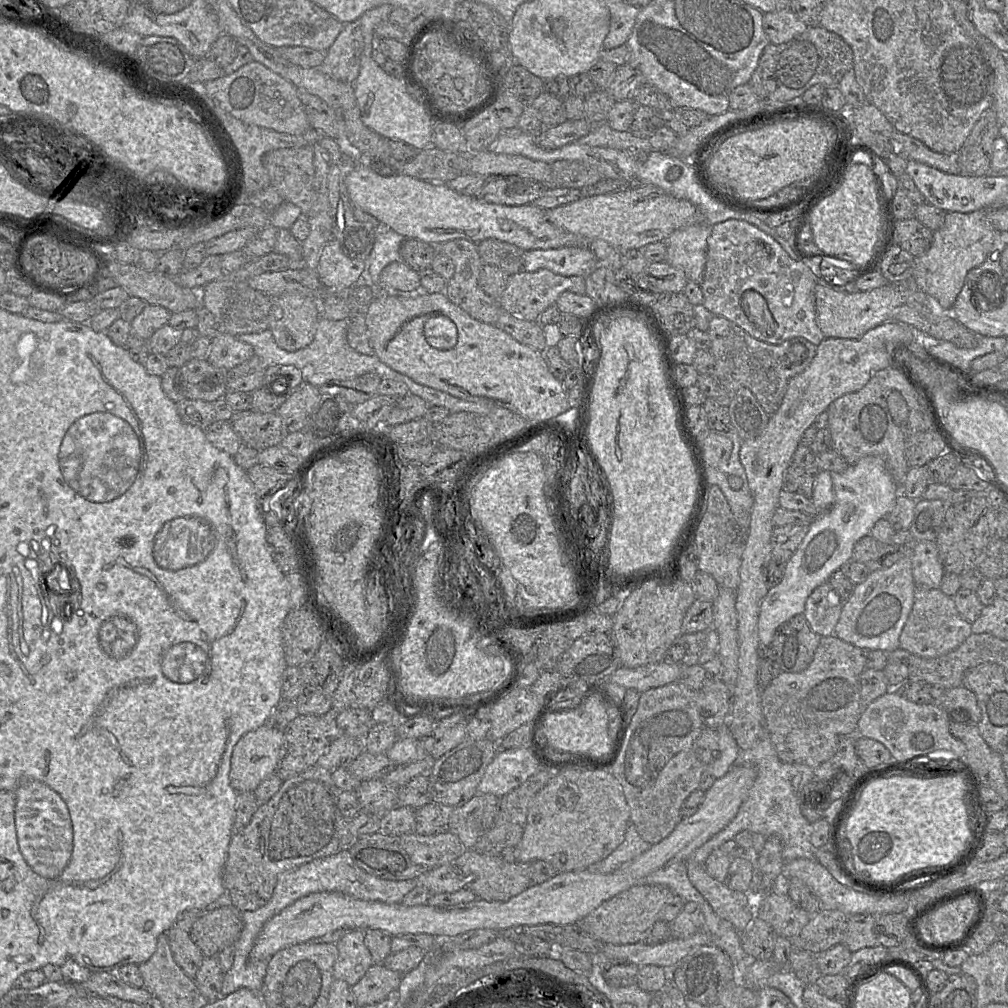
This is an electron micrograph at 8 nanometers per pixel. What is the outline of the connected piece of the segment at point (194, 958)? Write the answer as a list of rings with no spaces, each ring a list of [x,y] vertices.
[[[189,910],[183,912],[167,931],[169,945],[175,962],[184,973],[195,979],[205,956],[191,938],[194,923],[204,914],[203,910]]]

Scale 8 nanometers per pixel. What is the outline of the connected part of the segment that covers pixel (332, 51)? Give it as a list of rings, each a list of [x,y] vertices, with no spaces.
[[[359,18],[344,24],[318,69],[334,80],[353,84],[360,72],[363,49],[364,39]]]

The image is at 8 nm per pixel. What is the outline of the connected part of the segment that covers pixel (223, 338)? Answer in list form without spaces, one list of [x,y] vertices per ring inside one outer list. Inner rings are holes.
[[[221,332],[211,341],[207,360],[215,367],[228,371],[254,356],[254,349],[236,337]]]

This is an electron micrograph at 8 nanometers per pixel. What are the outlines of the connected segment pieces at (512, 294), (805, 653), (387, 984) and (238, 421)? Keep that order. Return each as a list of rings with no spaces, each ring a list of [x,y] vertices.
[[[539,269],[534,272],[522,270],[509,276],[507,287],[498,301],[503,312],[527,321],[536,321],[543,311],[555,305],[558,297],[563,292],[584,295],[585,290],[585,277],[561,276],[547,269]]]
[[[802,613],[777,627],[770,648],[782,672],[798,673],[813,660],[820,639]]]
[[[373,964],[363,978],[353,987],[352,993],[358,1007],[374,1005],[396,991],[402,975],[388,969],[384,964]]]
[[[239,411],[229,422],[242,444],[257,451],[278,446],[284,438],[284,427],[276,413]]]

